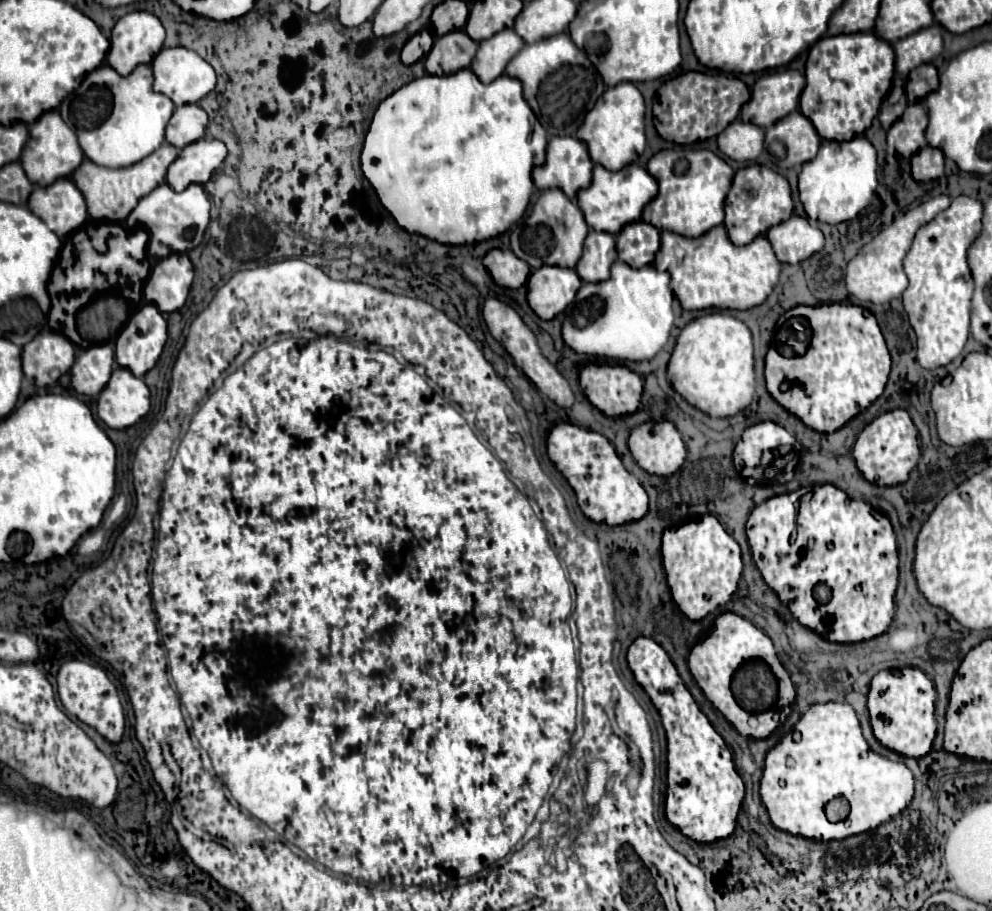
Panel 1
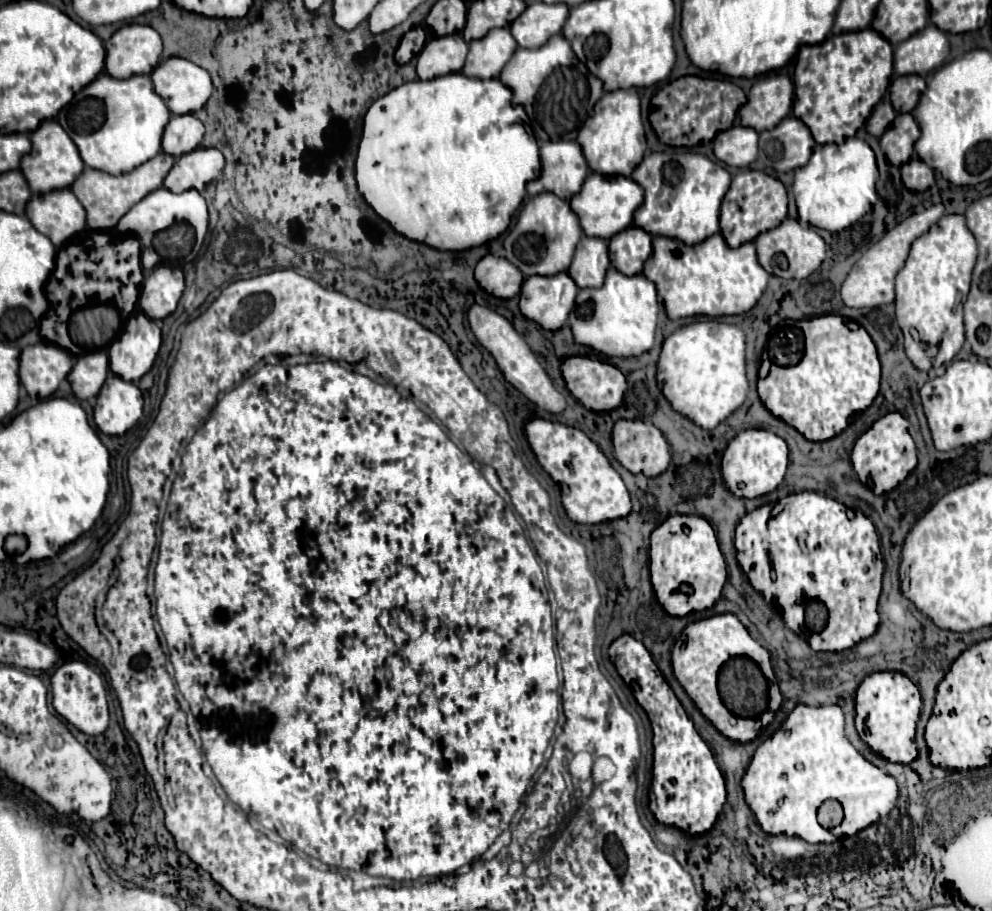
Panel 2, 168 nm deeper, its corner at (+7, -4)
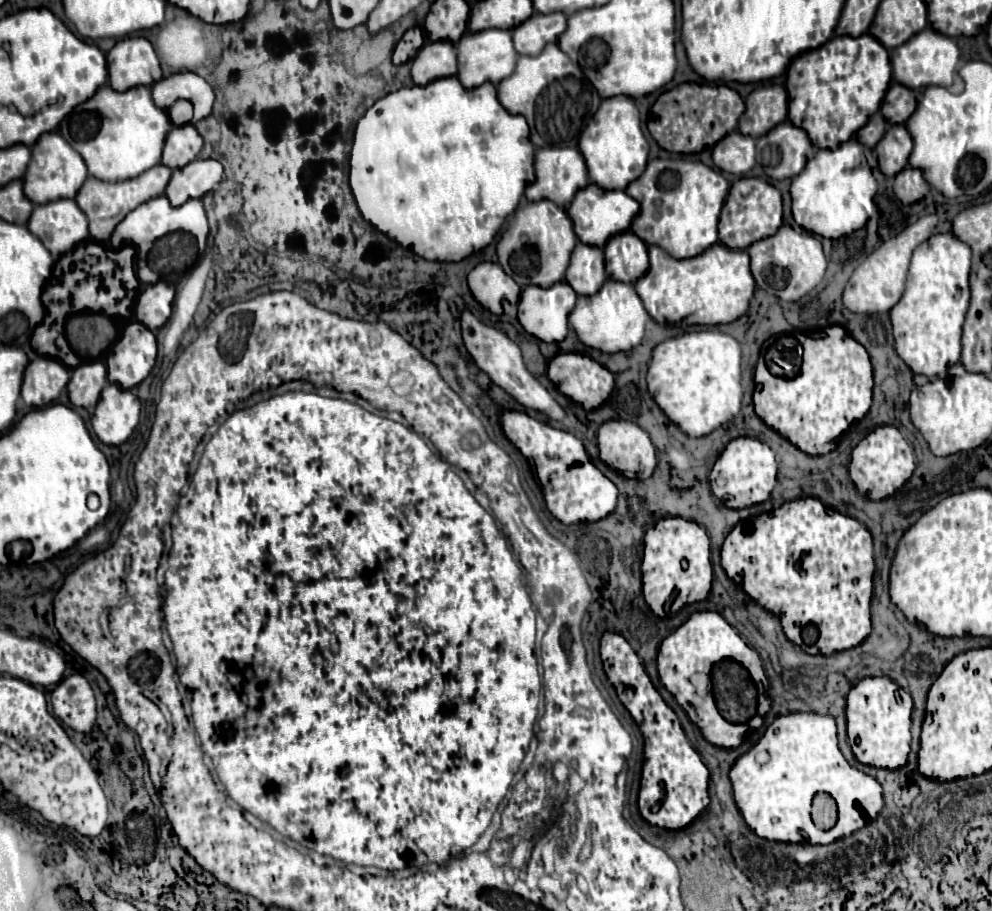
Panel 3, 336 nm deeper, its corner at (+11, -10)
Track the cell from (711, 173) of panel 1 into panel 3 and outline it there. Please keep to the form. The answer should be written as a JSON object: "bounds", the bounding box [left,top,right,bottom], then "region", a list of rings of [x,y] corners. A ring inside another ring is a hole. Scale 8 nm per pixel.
{"bounds":[626,158,728,258],"region":[[[674,158],[650,160],[646,172],[626,188],[626,194],[634,196],[640,204],[632,232],[648,246],[656,244],[664,248],[672,258],[694,258],[718,242],[716,226],[728,188],[728,180],[702,162]],[[654,200],[662,204],[654,206]]]}

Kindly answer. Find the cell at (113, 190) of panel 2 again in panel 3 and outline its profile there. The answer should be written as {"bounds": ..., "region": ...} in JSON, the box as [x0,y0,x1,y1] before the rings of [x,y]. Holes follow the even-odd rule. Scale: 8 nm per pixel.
{"bounds":[76,164,172,242],"region":[[[156,164],[154,168],[142,172],[138,178],[132,180],[124,180],[124,182],[102,182],[94,176],[90,176],[90,180],[86,180],[86,184],[82,186],[82,192],[78,192],[76,196],[76,204],[82,208],[82,212],[86,212],[88,216],[88,224],[90,224],[90,236],[96,242],[108,242],[114,228],[124,220],[124,216],[134,210],[138,204],[162,196],[166,190],[166,184],[170,182],[172,170],[166,168],[164,164]]]}

